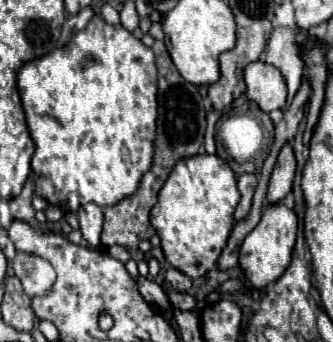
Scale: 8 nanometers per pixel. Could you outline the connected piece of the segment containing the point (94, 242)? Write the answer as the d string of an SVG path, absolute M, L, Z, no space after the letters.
M89 202L83 204L77 212L79 216L79 224L81 224L81 234L83 238L91 244L91 246L101 246L99 242L99 234L101 234L101 226L103 226L103 208Z

